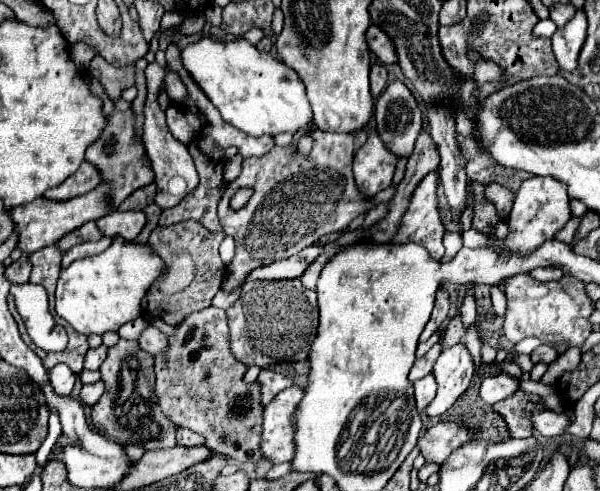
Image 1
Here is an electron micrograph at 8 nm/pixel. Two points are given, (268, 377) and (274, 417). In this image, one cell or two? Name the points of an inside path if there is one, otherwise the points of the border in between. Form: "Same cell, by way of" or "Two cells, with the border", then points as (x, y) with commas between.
Two cells, with the border (264, 405), (274, 400), (279, 392), (294, 385)

